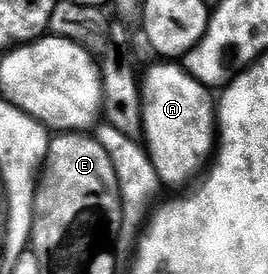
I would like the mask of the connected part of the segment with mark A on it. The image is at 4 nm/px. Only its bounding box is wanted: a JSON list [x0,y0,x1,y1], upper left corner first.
[141,62,216,188]

